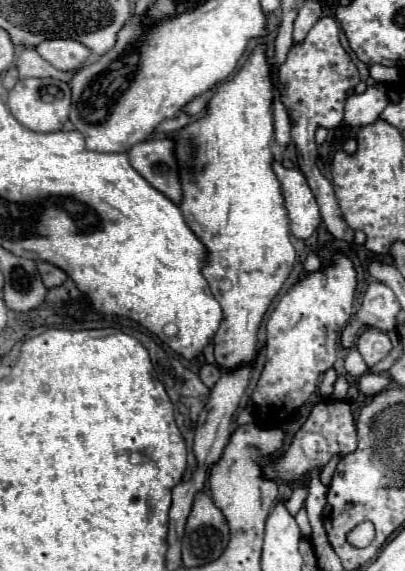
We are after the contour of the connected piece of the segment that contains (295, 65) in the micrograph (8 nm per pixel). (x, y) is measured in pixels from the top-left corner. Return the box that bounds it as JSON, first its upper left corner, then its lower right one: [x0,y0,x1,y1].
[279,16,359,242]

